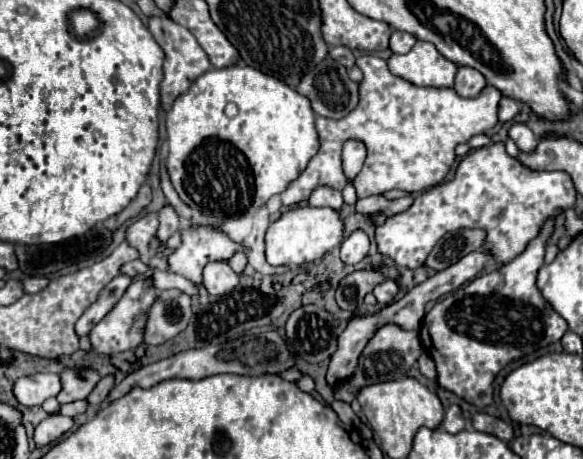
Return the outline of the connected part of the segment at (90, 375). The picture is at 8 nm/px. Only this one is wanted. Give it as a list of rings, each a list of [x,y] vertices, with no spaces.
[[[70,368],[64,370],[60,378],[62,378],[62,392],[56,396],[60,404],[86,400],[100,380],[100,376],[94,370],[70,370]]]

